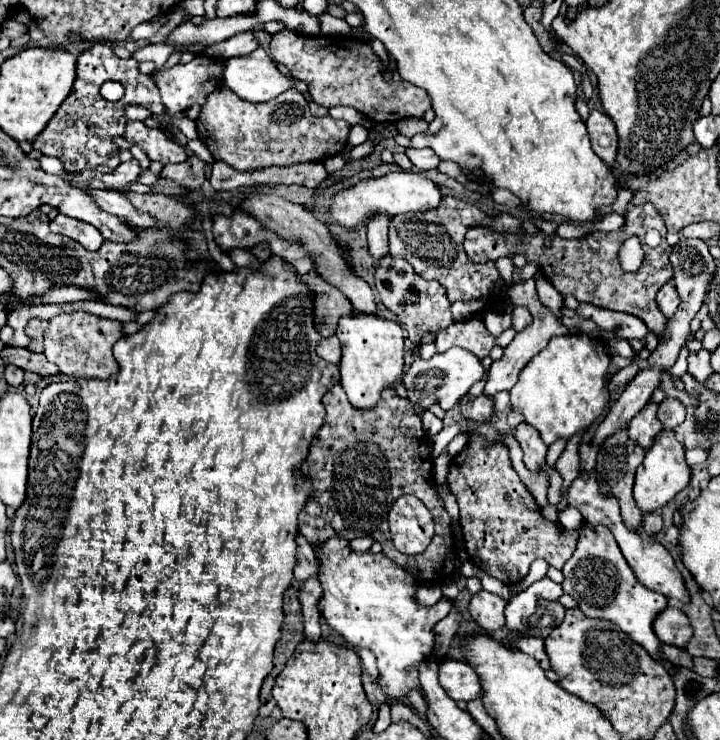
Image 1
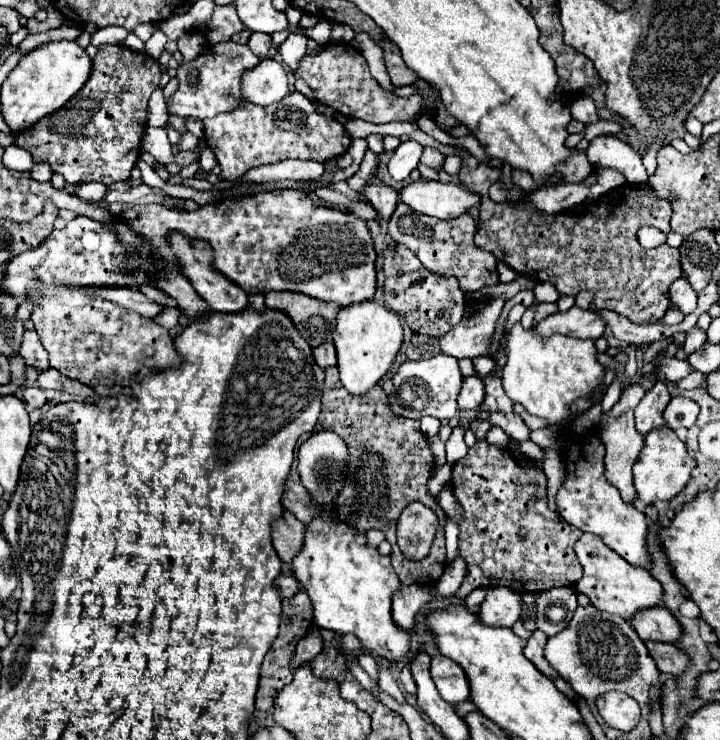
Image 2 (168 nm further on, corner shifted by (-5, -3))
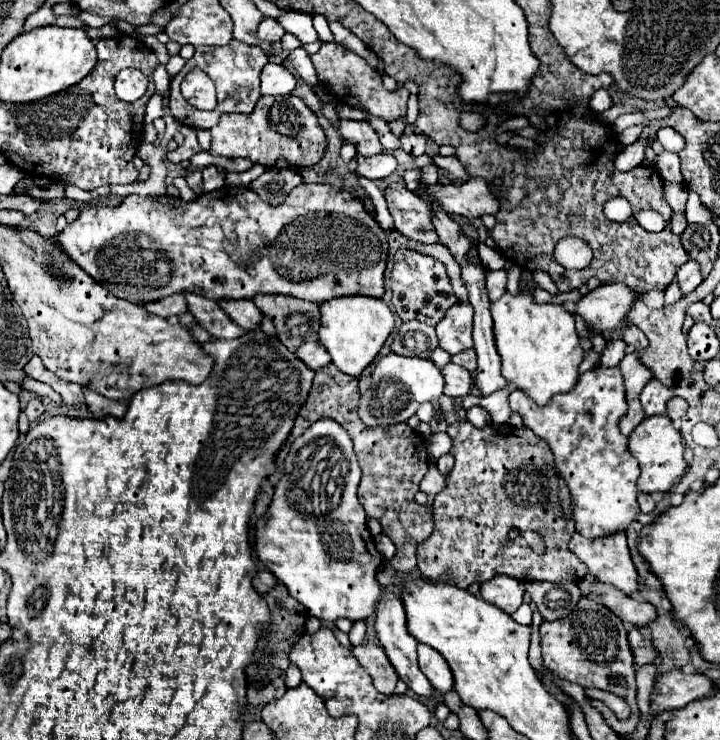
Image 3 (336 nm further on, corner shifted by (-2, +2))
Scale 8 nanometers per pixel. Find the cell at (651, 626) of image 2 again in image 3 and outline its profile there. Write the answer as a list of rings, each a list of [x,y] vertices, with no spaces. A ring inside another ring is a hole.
[[[580,580],[578,582],[580,590],[584,596],[598,596],[600,602],[610,608],[616,616],[620,616],[626,624],[632,626],[646,626],[656,618],[656,608],[644,600],[636,600],[632,596],[626,596],[618,588],[602,582],[588,582]]]

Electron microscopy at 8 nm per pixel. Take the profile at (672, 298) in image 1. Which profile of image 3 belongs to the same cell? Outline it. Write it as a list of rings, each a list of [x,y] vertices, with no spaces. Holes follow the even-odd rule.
[[[690,258],[684,266],[680,266],[680,270],[676,274],[676,280],[678,280],[680,288],[682,288],[682,294],[690,294],[704,280],[702,274],[700,274],[700,264]]]

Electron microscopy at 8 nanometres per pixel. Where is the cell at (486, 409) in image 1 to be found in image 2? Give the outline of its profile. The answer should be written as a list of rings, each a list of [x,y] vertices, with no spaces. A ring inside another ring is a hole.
[[[465,377],[461,393],[459,393],[459,409],[463,411],[477,411],[481,409],[485,399],[485,387],[481,377]]]

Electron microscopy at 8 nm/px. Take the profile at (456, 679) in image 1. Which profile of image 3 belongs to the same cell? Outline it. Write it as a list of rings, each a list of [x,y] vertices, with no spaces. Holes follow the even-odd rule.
[[[418,644],[418,662],[420,662],[420,670],[430,680],[434,690],[448,692],[454,688],[452,672],[450,672],[450,668],[448,668],[448,664],[440,652],[436,652],[430,646]]]

